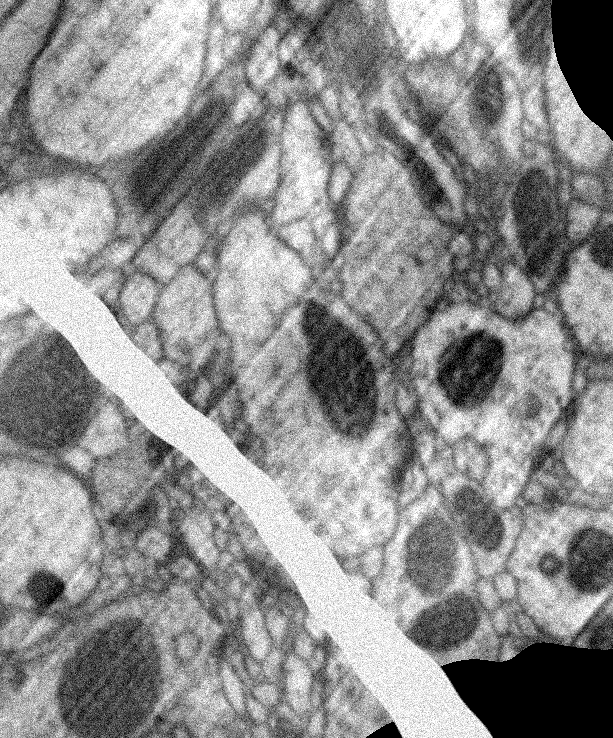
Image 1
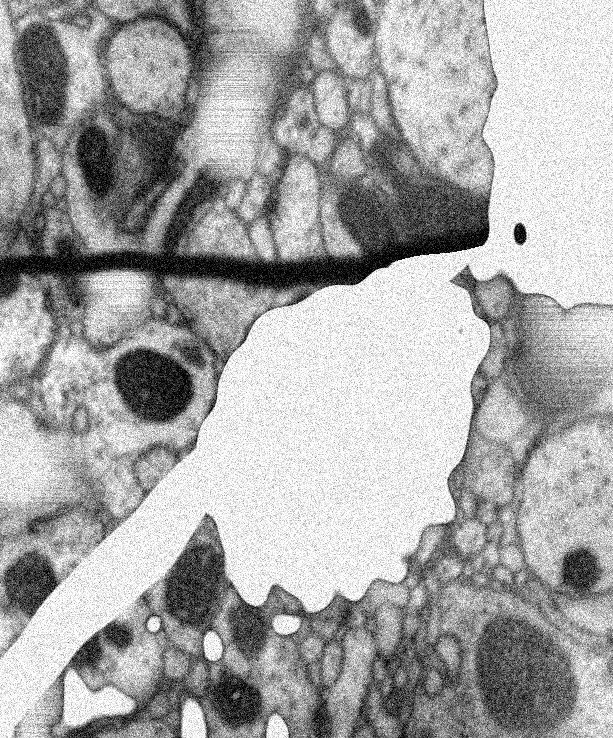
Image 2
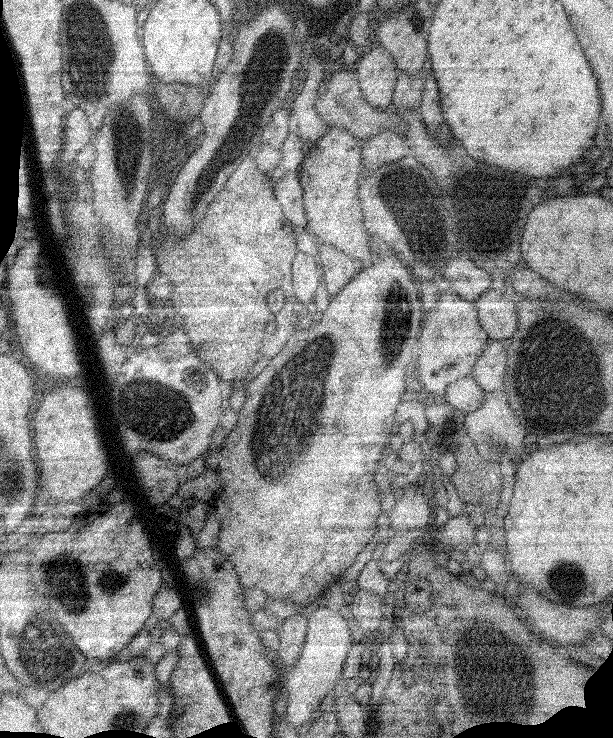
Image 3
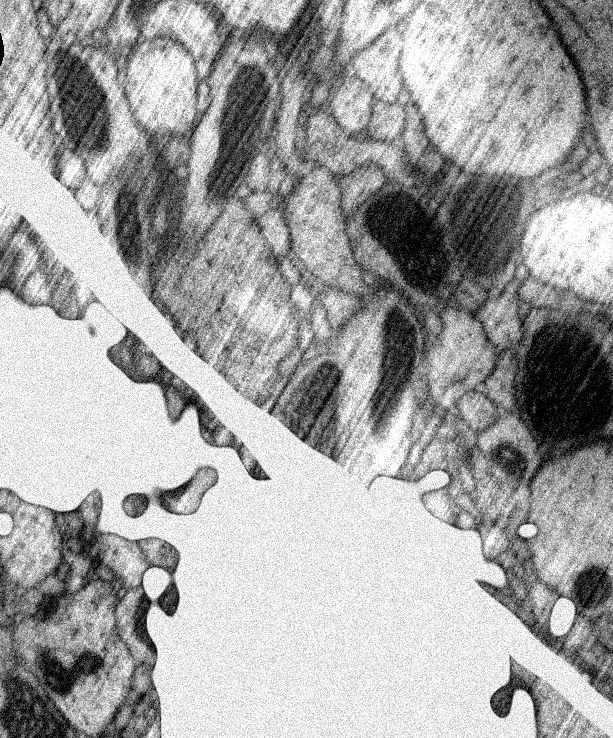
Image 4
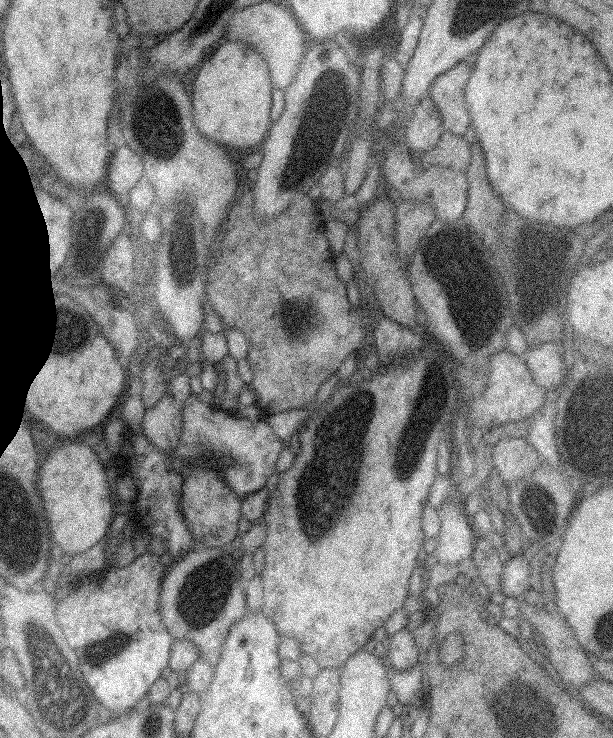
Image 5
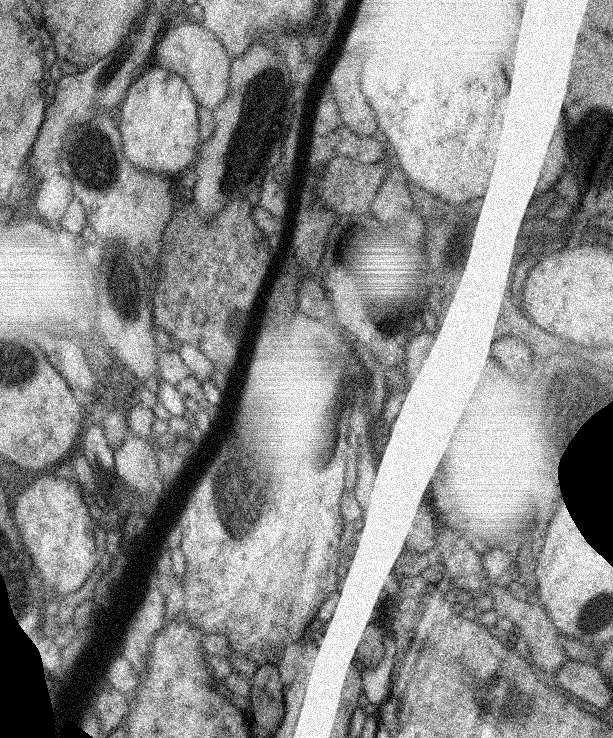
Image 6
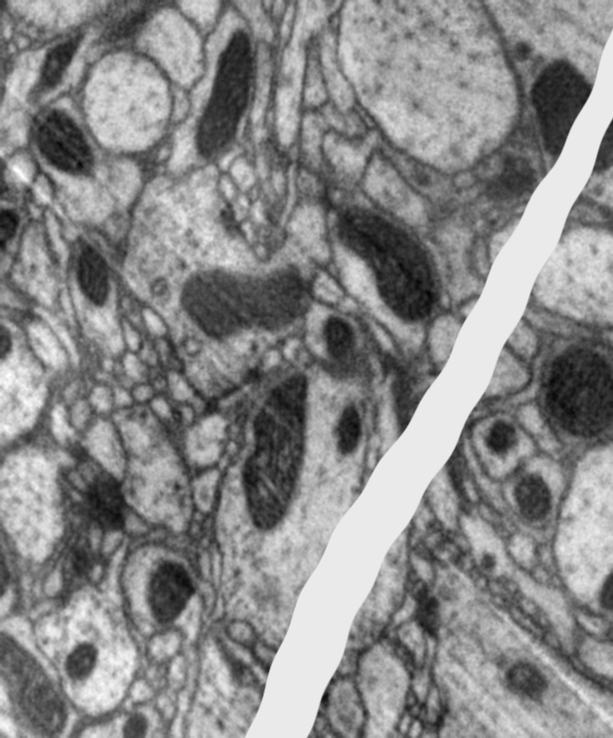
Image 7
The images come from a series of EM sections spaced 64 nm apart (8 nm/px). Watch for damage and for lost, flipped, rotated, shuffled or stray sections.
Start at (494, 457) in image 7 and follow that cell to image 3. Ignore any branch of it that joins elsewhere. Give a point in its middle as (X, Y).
(465, 394)

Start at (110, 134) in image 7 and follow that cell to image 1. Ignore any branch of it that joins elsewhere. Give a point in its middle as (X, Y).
(425, 11)

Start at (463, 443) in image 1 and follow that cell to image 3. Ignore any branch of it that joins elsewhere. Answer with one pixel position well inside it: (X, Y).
(151, 480)

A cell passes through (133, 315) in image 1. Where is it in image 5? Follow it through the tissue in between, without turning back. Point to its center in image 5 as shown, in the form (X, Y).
(543, 361)

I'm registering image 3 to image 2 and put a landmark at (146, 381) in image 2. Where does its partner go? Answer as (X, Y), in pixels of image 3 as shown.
(144, 404)

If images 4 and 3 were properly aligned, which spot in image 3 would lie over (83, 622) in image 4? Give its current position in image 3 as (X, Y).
(117, 540)

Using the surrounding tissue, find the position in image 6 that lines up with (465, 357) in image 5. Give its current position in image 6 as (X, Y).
(376, 341)

